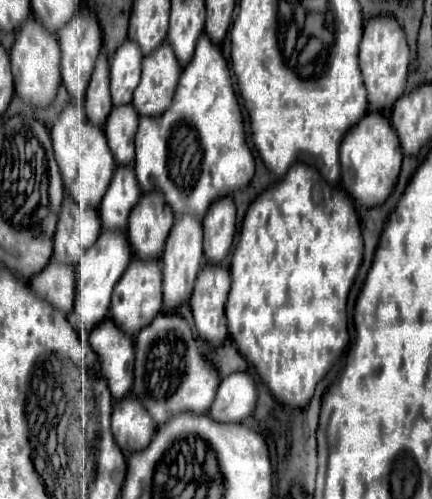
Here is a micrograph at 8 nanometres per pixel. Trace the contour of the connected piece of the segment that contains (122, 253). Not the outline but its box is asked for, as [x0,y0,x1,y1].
[75,233,131,327]

